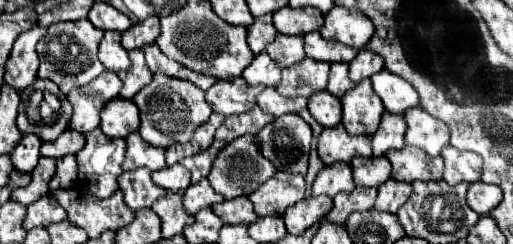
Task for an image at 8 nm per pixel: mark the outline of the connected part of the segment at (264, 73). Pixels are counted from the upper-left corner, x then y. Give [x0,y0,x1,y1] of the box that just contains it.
[242,54,280,86]

